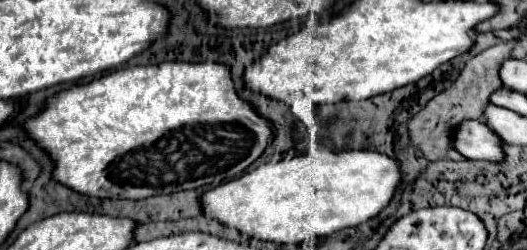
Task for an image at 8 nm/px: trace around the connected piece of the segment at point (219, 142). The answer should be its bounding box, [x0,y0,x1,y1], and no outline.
[26,62,276,200]

